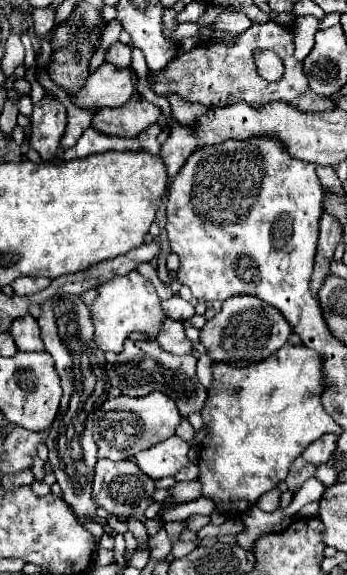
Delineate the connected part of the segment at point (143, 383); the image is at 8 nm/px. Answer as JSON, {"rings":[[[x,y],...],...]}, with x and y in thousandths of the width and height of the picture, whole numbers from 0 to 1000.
{"rings":[[[418,591],[418,595],[360,595],[360,609],[337,616],[337,630],[314,637],[308,654],[331,675],[343,675],[354,685],[378,689],[418,689],[435,678],[464,678],[510,696],[522,723],[545,723],[550,717],[568,717],[585,710],[585,699],[597,692],[591,671],[573,668],[562,650],[562,619],[504,619],[476,612],[452,591]]]}

